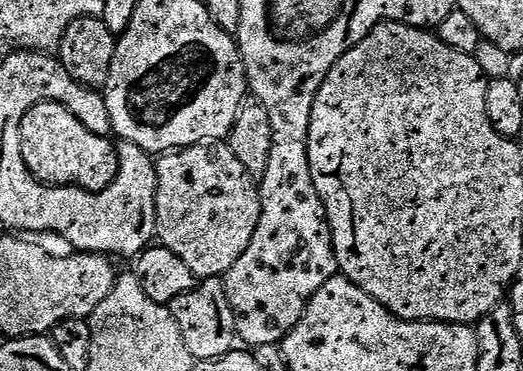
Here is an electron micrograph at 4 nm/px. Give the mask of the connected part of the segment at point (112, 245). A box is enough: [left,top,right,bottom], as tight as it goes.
[30,142,158,257]

